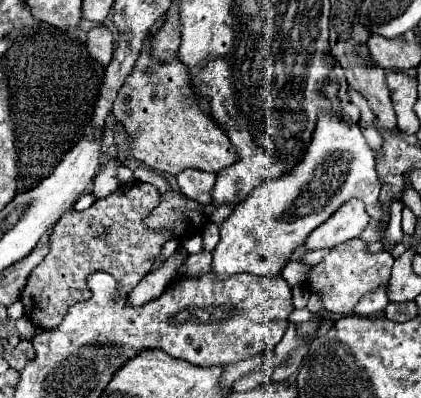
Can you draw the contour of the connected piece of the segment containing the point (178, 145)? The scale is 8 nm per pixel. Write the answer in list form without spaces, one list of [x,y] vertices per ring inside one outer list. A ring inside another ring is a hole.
[[[147,34],[143,38],[139,58],[135,60],[135,66],[121,86],[111,110],[125,126],[131,142],[131,156],[149,168],[169,172],[173,176],[185,168],[199,168],[215,174],[221,172],[221,168],[227,168],[233,160],[237,160],[233,144],[197,106],[195,92],[187,82],[187,68],[177,58],[163,64],[157,62],[151,54],[151,44],[153,34]]]

